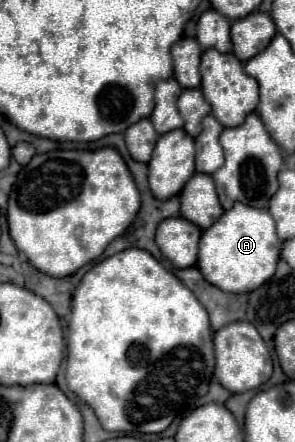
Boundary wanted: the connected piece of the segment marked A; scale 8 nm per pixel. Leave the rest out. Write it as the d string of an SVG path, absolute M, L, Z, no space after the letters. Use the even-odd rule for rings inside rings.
M235 202L235 206L231 210L225 210L211 228L203 230L203 238L199 240L197 268L207 282L211 282L213 286L217 286L223 292L237 294L237 292L251 292L251 290L259 288L263 282L267 282L275 274L277 260L279 260L279 238L275 234L275 220L271 218L271 214L267 210L251 208L241 202Z

